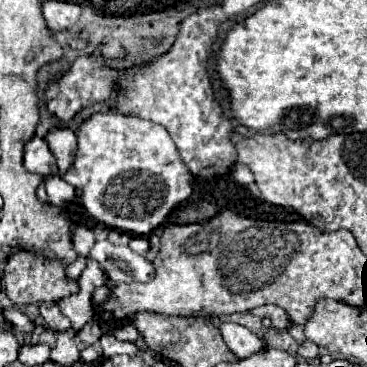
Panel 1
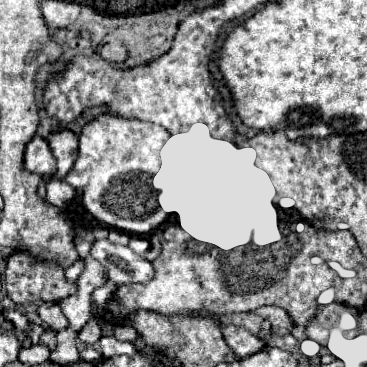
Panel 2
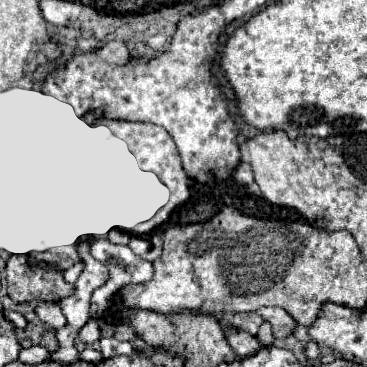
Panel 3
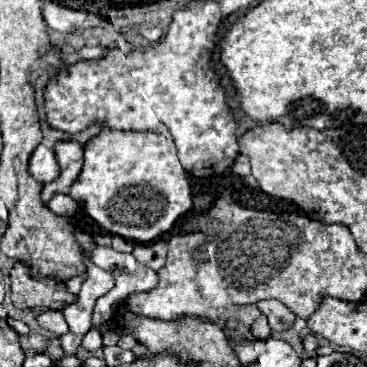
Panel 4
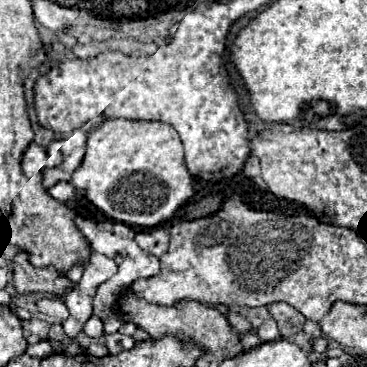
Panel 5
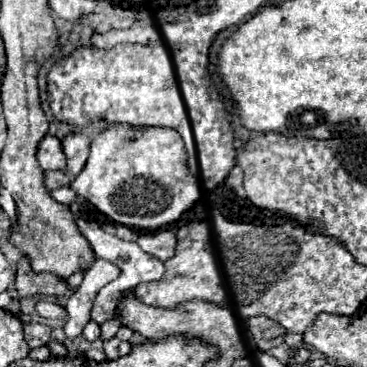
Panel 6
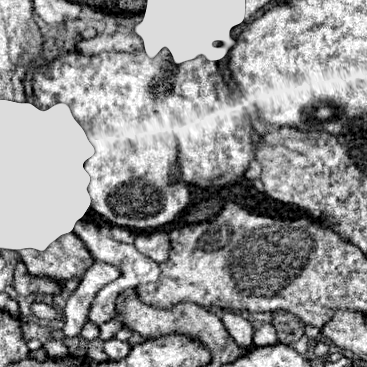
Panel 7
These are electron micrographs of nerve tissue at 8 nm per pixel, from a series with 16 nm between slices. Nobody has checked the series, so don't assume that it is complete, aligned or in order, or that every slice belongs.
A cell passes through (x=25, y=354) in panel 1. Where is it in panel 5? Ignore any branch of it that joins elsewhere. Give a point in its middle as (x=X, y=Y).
(x=40, y=350)

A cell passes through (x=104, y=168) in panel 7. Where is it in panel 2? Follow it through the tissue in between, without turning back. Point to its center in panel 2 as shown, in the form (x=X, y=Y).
(x=129, y=172)

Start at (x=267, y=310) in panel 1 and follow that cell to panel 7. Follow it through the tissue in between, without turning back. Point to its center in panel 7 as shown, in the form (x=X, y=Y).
(x=288, y=328)

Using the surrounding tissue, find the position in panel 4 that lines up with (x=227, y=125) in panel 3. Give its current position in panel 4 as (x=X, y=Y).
(x=224, y=117)

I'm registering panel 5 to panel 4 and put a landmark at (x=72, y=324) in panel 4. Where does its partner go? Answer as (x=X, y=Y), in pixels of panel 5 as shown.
(x=74, y=310)

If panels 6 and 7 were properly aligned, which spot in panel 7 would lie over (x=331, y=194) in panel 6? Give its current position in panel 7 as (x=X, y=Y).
(x=342, y=191)

